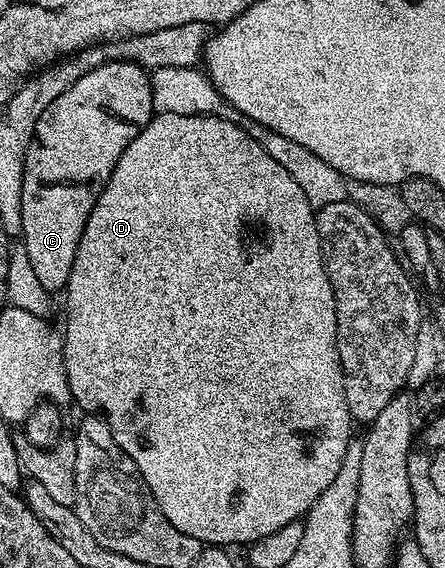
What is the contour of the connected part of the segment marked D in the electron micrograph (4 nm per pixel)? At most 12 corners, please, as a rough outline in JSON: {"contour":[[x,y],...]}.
{"contour":[[160,113],[88,215],[70,396],[246,547],[352,440],[300,183]]}

